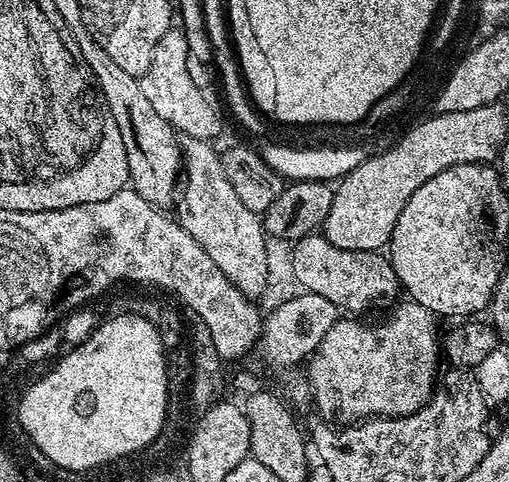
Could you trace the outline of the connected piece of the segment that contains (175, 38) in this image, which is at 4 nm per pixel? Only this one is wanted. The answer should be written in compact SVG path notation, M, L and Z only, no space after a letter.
M179 26L171 27L157 42L157 50L153 50L153 62L149 62L149 70L141 78L145 98L165 122L169 122L176 132L195 139L214 141L214 136L223 128L223 120L217 109L211 105L210 95L198 89L192 83L191 75L186 66L186 36Z

